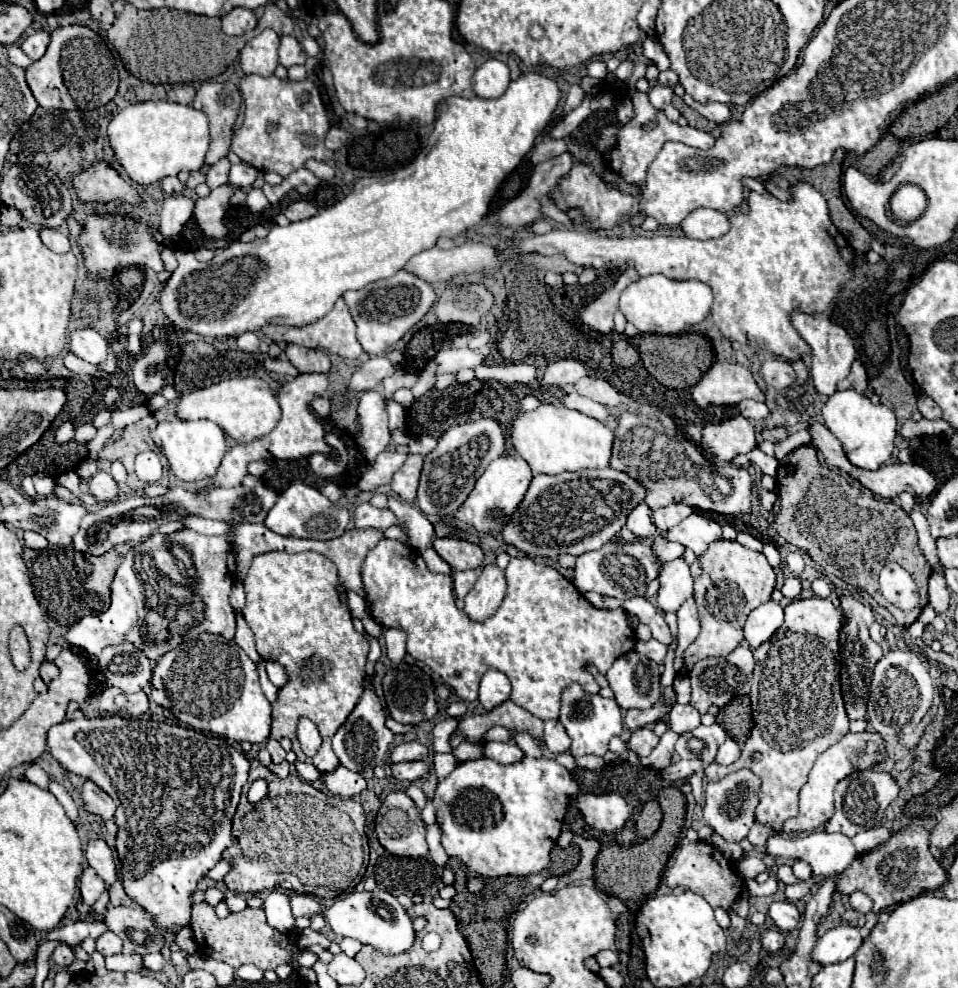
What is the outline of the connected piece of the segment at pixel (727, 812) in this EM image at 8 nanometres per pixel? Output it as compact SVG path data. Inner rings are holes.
M740 769L722 781L708 783L706 793L706 805L704 805L704 821L710 825L718 835L722 835L726 841L742 841L750 827L754 825L754 807L758 803L758 787L760 779L750 769Z

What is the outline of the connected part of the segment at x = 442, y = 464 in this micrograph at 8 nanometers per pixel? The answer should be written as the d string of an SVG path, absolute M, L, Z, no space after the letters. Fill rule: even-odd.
M478 419L450 427L438 439L438 447L426 455L416 497L418 507L428 517L452 517L454 511L458 511L458 507L462 507L462 503L466 501L466 497L474 489L476 479L484 473L488 463L504 455L504 447L504 425L496 419Z

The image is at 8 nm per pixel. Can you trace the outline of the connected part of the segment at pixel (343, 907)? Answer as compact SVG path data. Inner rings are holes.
M374 889L374 891L352 891L340 899L334 901L332 907L324 911L326 921L330 923L332 931L342 937L352 937L362 941L364 945L372 945L374 949L386 953L386 955L396 955L412 947L414 943L414 929L412 921L406 915L404 907L396 901L386 891Z

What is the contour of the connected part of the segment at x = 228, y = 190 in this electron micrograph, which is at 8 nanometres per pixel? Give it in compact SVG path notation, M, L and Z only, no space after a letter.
M222 185L214 189L208 197L200 197L194 201L194 217L198 223L216 223L224 219L224 213L228 209L228 199L232 195L232 185Z

